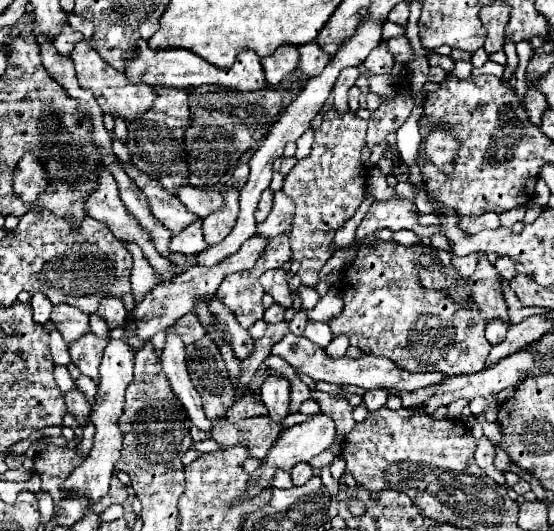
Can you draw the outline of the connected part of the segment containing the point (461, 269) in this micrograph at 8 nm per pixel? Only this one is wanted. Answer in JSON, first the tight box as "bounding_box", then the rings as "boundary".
{"bounding_box":[452,255,478,279],"boundary":[[[466,255],[466,257],[452,257],[452,267],[462,275],[462,279],[470,279],[472,273],[476,271],[476,263],[478,263],[478,255]]]}

